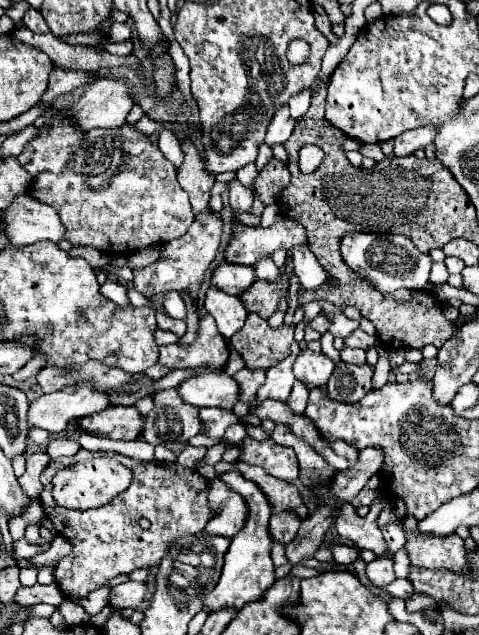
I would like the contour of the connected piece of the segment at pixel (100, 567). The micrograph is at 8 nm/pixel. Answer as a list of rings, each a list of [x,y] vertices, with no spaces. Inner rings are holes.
[[[117,456],[117,460],[125,462],[125,466],[133,472],[133,482],[129,490],[99,510],[63,510],[53,504],[51,476],[55,476],[55,472],[67,464],[65,458],[51,460],[41,474],[41,506],[55,532],[73,546],[71,552],[57,562],[53,572],[57,586],[71,600],[79,600],[91,590],[101,588],[117,574],[129,574],[137,568],[157,566],[163,554],[167,554],[169,542],[181,536],[195,536],[215,516],[215,510],[211,510],[207,500],[209,480],[203,478],[197,470],[185,468],[177,462],[139,462],[125,456]],[[141,518],[151,522],[151,528],[145,532],[139,528]]]

